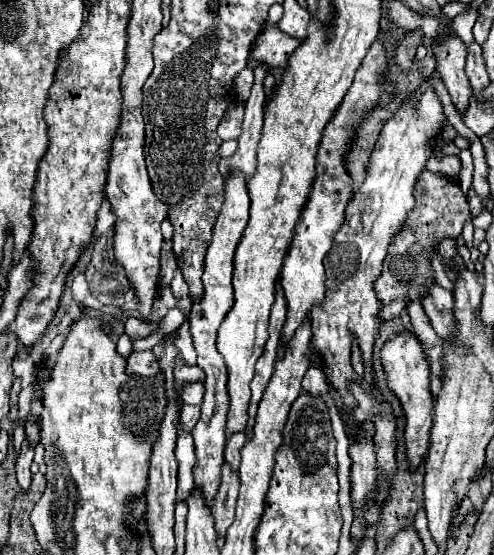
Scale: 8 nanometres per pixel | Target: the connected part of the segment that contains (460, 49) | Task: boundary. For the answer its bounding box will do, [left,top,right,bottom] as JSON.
[435,36,473,116]

